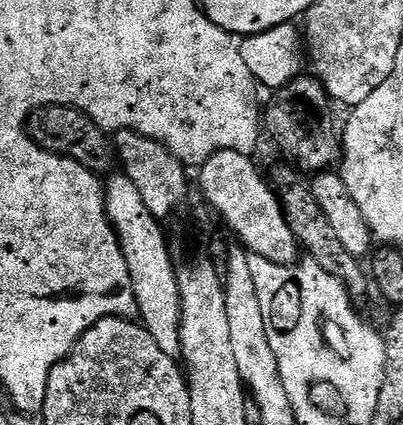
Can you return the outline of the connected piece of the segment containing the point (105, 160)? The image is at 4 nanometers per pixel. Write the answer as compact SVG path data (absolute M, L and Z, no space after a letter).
M40 106L28 117L26 129L34 144L40 145L46 152L72 158L97 176L108 176L113 173L113 143L99 121L83 109L74 106Z

